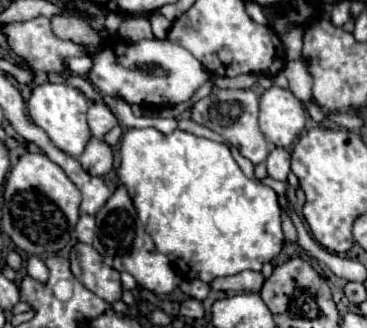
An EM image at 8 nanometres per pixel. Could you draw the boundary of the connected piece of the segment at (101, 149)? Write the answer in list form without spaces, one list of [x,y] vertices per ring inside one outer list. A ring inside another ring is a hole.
[[[93,136],[79,162],[85,166],[85,170],[89,170],[89,174],[105,176],[113,168],[113,150],[107,142]]]

